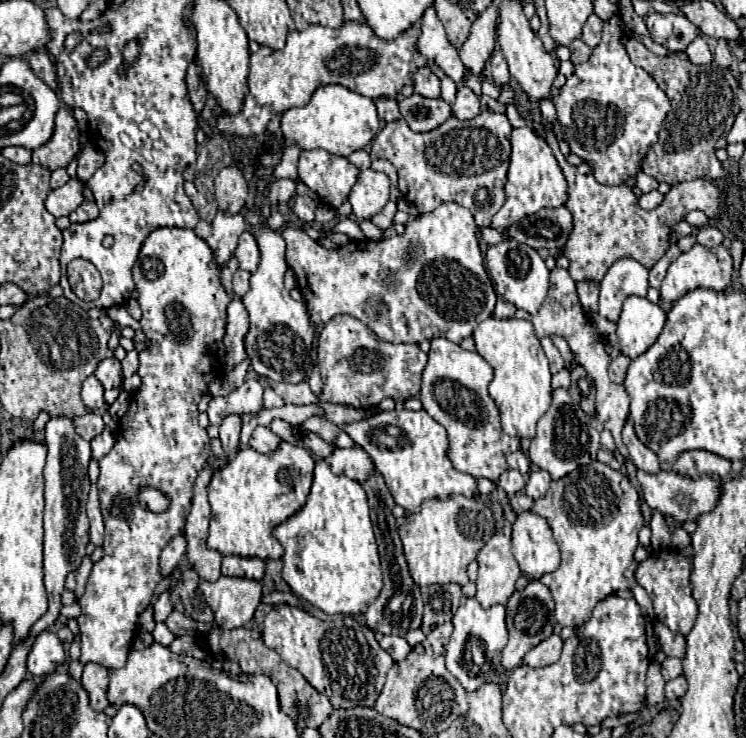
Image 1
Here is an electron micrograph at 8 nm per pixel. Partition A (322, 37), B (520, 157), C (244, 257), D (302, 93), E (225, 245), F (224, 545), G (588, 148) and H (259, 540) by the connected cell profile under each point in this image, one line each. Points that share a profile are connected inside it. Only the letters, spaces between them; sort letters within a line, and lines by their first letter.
A D
B
C
E
F H
G

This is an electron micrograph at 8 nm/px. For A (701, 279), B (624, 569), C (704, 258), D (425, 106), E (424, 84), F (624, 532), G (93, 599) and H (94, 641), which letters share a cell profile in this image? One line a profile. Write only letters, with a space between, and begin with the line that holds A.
A C
B F
D
E
G H

